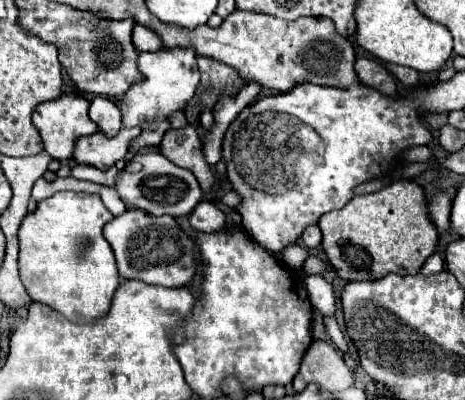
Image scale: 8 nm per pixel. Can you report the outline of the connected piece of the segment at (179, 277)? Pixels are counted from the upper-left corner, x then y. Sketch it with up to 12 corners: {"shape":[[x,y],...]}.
{"shape":[[129,208],[103,234],[121,278],[177,288],[195,240],[173,216]]}

